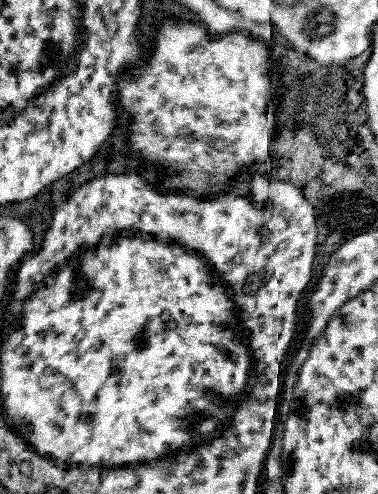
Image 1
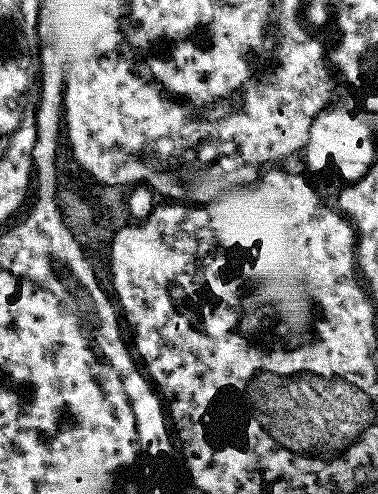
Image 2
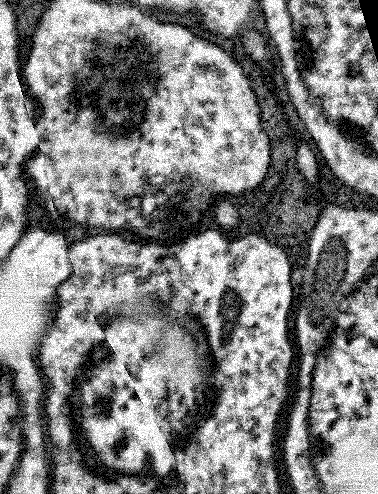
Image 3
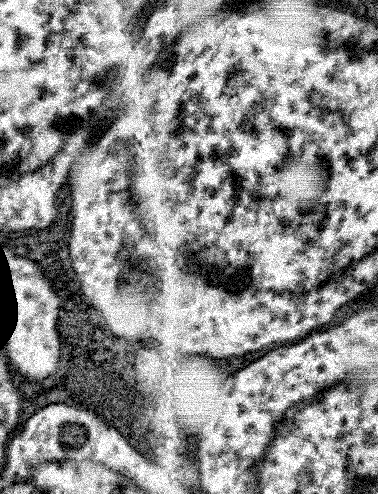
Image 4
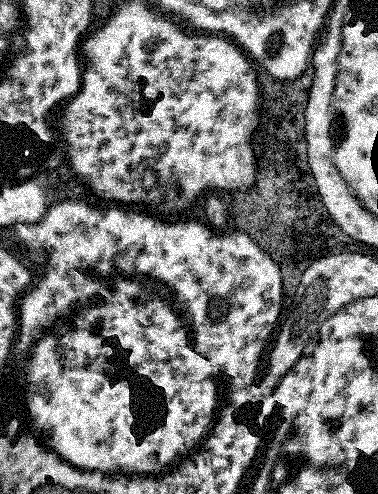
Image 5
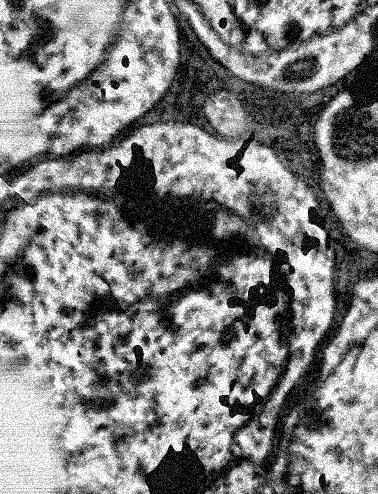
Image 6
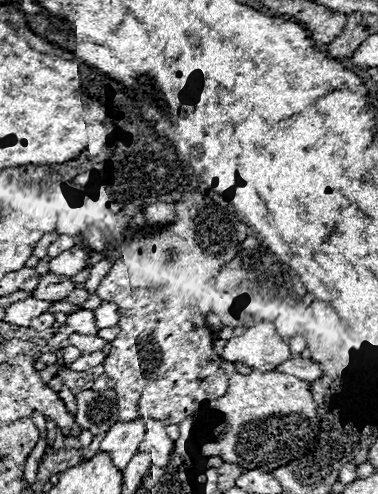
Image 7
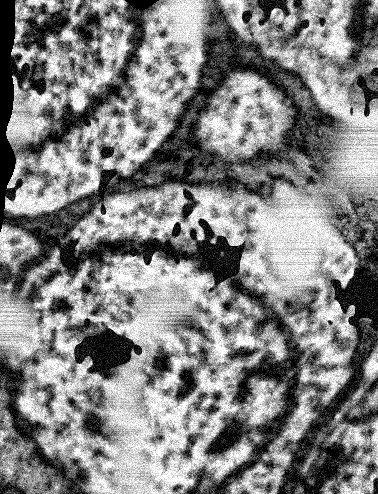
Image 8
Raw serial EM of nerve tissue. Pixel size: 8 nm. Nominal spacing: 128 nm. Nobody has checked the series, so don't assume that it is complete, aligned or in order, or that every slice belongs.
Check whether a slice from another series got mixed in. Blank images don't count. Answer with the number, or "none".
7

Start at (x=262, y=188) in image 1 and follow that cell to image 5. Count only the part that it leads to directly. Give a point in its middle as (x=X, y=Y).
(x=217, y=214)

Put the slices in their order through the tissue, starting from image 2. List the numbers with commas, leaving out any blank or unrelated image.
2, 3, 5, 1, 8, 4, 6

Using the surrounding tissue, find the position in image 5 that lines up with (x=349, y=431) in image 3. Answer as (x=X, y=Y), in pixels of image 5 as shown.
(x=309, y=487)

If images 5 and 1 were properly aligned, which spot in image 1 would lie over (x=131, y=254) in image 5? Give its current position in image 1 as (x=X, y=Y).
(x=168, y=238)

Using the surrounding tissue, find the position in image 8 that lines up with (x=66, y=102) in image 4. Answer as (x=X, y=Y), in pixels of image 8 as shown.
(x=366, y=440)

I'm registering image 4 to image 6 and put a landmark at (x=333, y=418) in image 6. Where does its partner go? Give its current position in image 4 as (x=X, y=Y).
(x=70, y=72)

